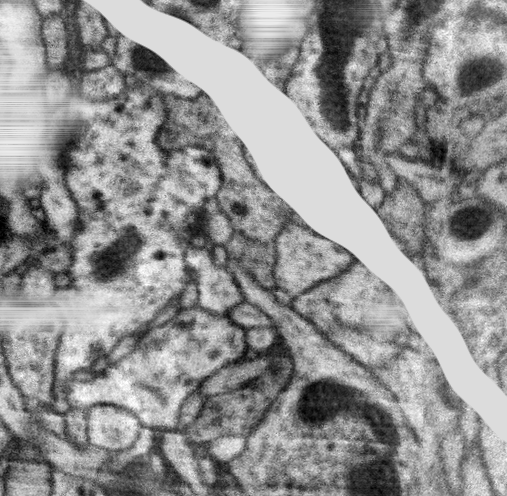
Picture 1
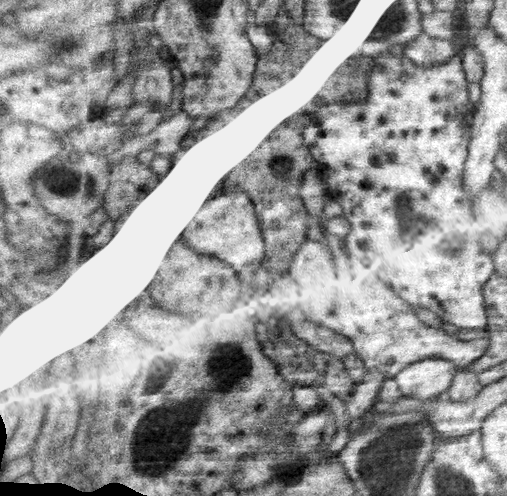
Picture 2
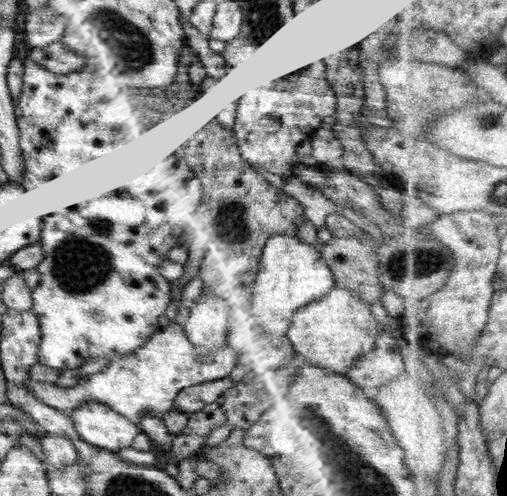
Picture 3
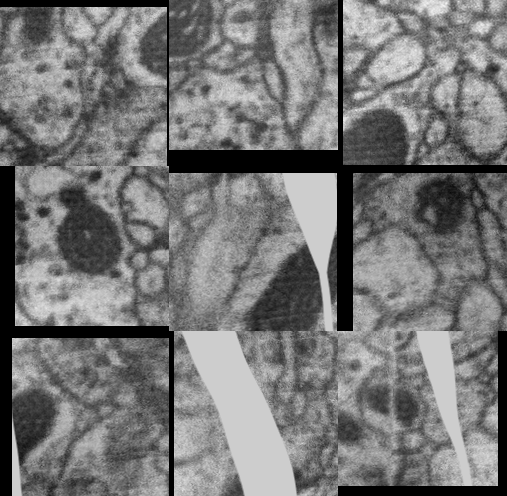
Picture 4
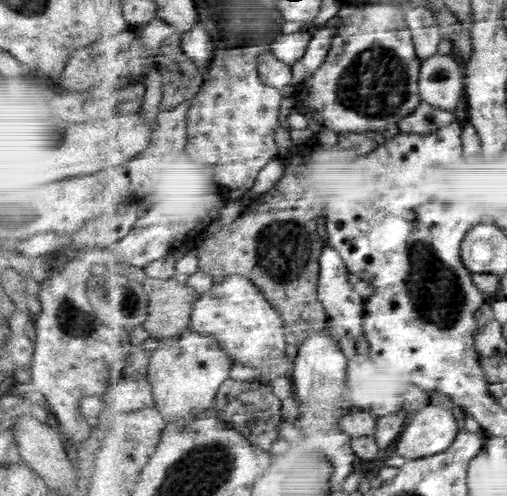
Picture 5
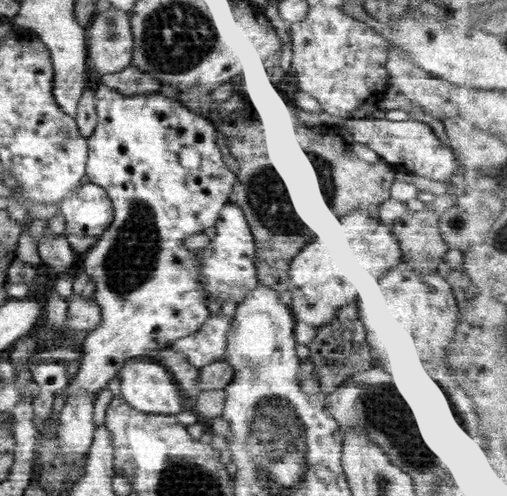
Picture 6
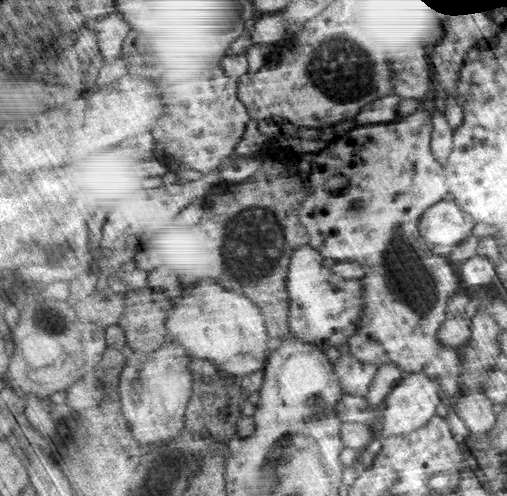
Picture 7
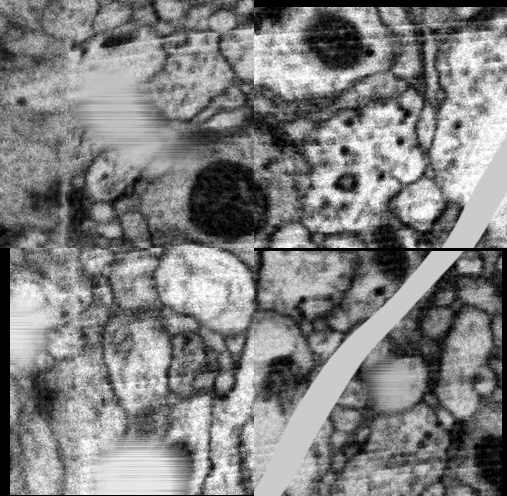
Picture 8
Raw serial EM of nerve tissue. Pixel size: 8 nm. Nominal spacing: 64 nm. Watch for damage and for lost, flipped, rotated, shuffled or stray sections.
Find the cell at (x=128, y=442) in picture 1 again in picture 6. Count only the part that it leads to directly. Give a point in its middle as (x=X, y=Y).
(x=143, y=385)

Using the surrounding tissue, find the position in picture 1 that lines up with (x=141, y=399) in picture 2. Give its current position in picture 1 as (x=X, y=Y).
(x=397, y=449)

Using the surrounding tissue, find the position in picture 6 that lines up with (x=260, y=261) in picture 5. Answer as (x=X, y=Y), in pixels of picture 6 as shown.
(x=329, y=191)

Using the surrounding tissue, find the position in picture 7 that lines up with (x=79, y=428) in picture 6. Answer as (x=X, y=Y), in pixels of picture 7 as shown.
(x=480, y=439)

